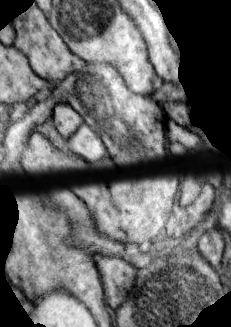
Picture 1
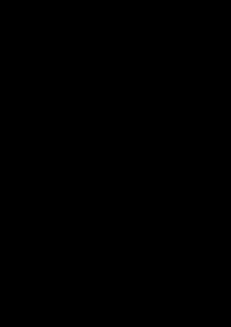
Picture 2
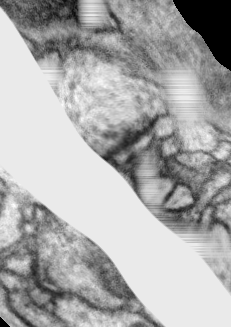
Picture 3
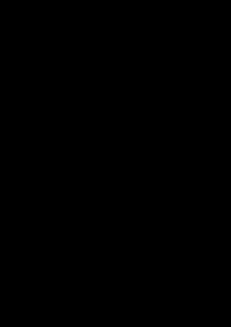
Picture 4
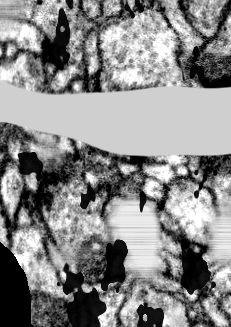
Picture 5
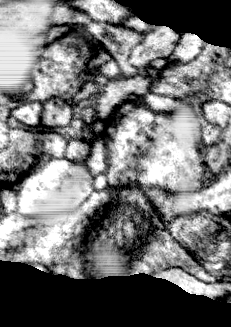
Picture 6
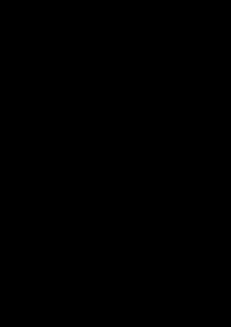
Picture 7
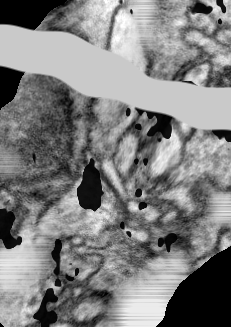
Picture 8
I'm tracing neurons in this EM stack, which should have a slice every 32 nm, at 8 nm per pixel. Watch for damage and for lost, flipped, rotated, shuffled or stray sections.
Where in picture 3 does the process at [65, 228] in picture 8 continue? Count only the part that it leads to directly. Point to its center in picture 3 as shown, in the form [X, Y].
[90, 102]

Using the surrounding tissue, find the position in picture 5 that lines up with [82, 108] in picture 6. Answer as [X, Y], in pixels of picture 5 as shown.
[108, 186]

